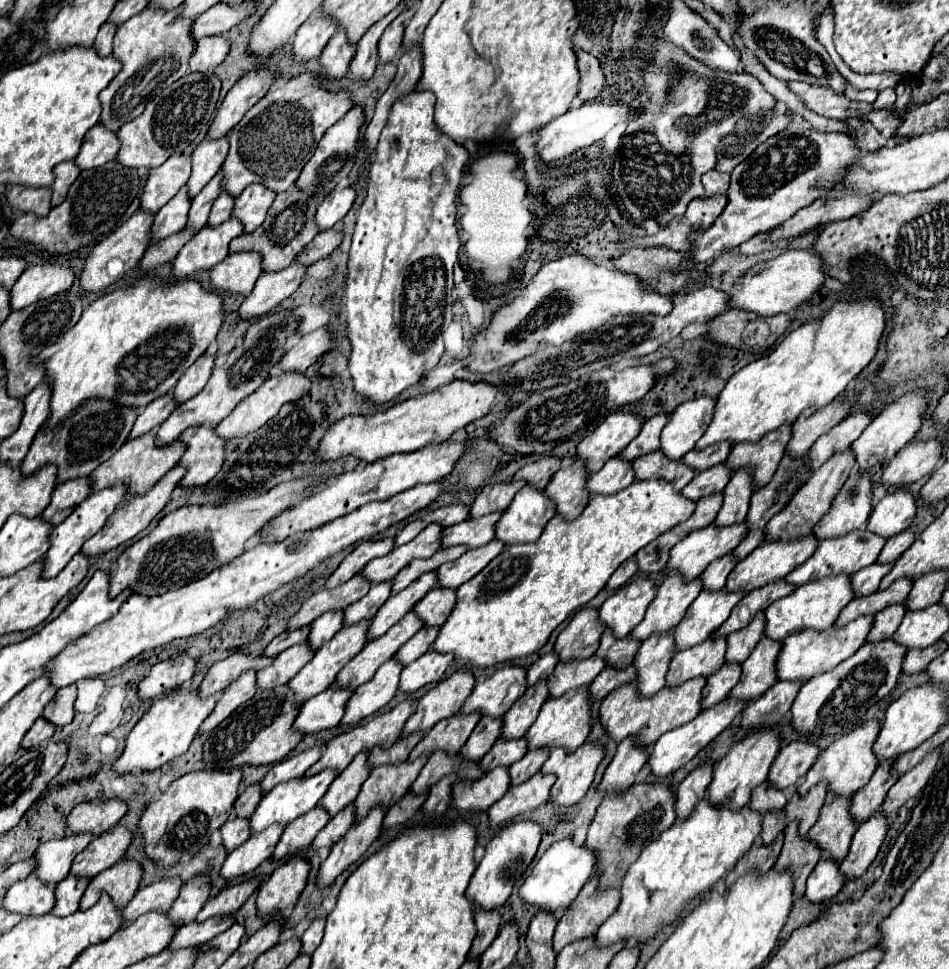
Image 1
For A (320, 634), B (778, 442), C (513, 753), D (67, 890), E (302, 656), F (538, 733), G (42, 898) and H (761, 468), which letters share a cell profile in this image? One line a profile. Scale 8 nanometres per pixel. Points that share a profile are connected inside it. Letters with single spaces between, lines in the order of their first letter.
A
B H
C
D
E
F
G

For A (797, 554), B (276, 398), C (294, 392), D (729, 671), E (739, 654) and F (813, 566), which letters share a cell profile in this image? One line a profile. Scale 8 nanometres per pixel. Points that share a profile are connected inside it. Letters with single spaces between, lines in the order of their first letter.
A
B C
D
E
F

